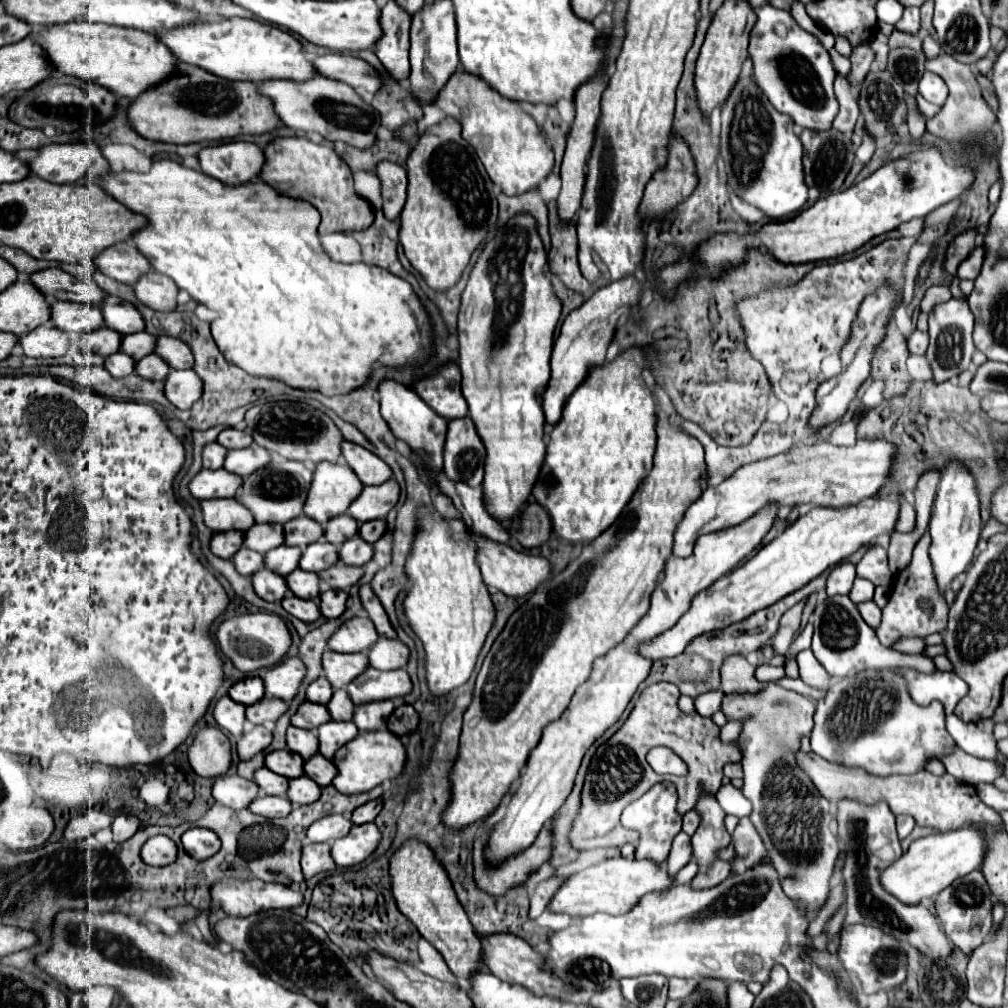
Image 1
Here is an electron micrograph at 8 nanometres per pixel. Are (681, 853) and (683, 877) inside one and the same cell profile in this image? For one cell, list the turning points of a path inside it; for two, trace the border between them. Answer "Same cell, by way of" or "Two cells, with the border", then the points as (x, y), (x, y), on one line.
Two cells, with the border (674, 875), (676, 875), (682, 868), (684, 868), (684, 866), (686, 866), (686, 864), (688, 864), (688, 862), (691, 859), (693, 859)

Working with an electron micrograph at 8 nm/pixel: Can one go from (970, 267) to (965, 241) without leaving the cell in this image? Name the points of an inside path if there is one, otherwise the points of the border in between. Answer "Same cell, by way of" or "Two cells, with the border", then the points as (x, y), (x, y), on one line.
Two cells, with the border (957, 274), (958, 266), (970, 255), (970, 252), (974, 251), (974, 248), (977, 248), (977, 243), (979, 241)

